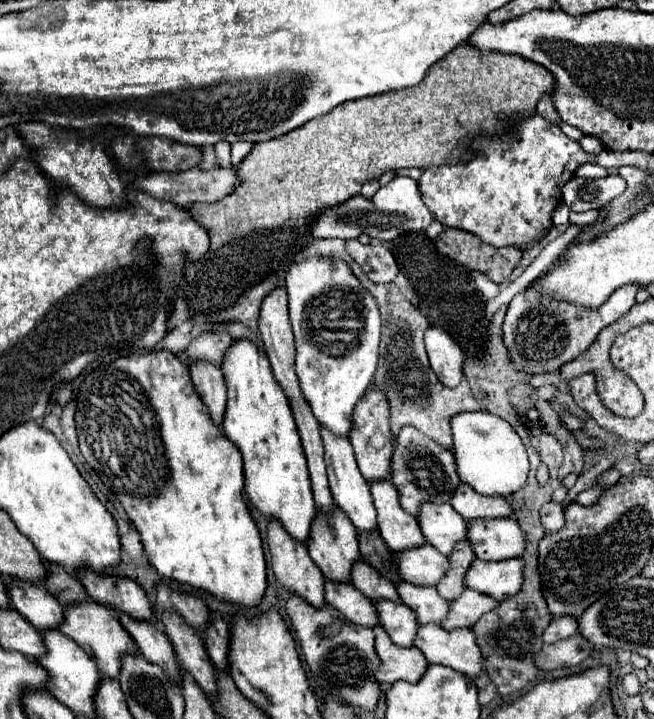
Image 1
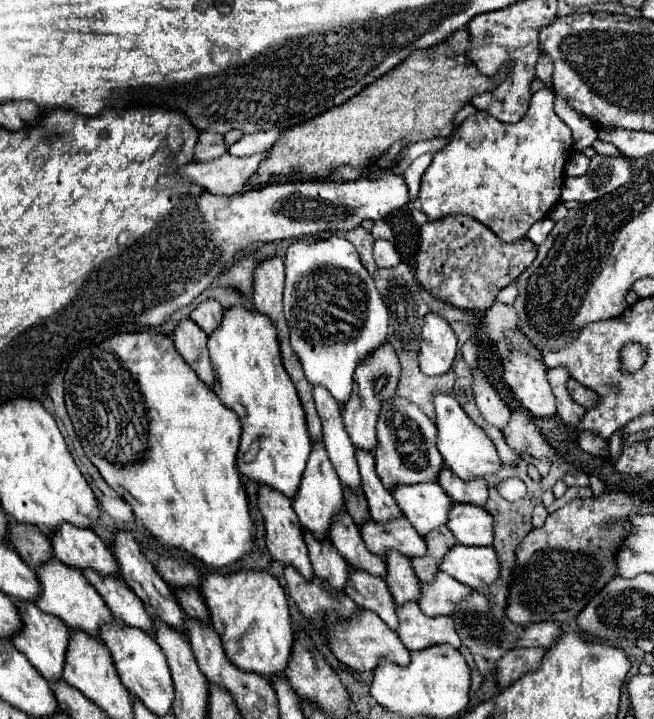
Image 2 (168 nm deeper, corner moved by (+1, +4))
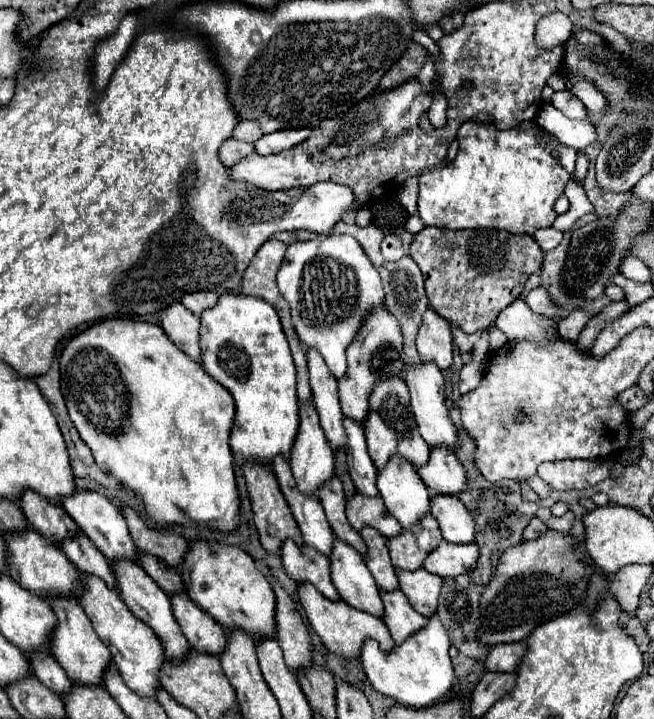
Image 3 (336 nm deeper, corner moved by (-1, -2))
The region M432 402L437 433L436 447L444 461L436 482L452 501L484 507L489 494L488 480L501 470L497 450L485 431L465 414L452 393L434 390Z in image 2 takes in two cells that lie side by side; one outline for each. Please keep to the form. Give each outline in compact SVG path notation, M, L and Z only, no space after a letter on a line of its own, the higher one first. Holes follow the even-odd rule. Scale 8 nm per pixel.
M434 390L432 402L437 433L436 447L443 456L444 465L448 465L454 476L460 477L461 480L470 481L477 477L491 479L501 470L499 455L492 440L489 440L485 431L465 414L452 393Z
M443 465L437 474L438 485L441 485L446 495L456 503L478 505L484 507L488 499L488 484L486 478L477 477L470 481L461 480L453 474L448 465Z

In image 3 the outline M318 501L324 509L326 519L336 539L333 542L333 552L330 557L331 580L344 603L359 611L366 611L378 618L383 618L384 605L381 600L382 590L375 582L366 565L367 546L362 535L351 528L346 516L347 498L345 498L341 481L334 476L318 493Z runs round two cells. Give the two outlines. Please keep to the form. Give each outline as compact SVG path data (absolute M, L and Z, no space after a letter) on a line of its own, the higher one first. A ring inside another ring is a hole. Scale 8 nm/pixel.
M334 476L326 486L318 493L318 501L324 509L326 519L331 526L336 538L345 541L353 549L359 552L359 556L366 558L367 546L362 539L362 535L351 528L346 516L347 498L345 498L341 481Z
M339 538L333 542L333 552L330 557L331 580L335 584L336 591L344 603L359 611L366 611L378 618L383 618L384 605L381 600L382 590L375 582L373 575L368 570L364 557L359 556L359 552L351 545Z

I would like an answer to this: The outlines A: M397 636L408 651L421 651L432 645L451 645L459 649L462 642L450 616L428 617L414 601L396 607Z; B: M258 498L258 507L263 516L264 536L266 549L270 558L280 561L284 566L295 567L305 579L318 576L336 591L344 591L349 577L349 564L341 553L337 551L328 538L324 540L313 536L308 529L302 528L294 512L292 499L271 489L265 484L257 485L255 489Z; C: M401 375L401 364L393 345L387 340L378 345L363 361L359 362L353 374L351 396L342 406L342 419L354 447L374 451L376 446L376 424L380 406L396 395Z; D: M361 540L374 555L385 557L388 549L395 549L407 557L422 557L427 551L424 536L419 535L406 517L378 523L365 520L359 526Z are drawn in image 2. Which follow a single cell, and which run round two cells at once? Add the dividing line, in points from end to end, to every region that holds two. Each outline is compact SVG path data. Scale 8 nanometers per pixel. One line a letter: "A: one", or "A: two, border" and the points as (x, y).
A: one
B: two, border (303, 528), (302, 536), (314, 575)
C: one
D: one

